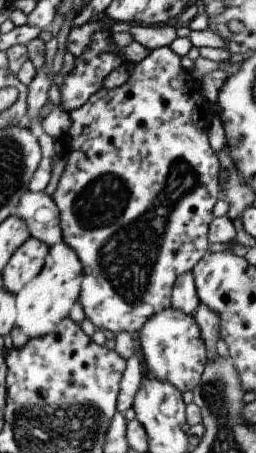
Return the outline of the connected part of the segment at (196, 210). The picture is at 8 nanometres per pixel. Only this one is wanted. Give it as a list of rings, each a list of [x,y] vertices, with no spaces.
[[[166,46],[152,50],[144,60],[138,62],[130,79],[124,85],[112,89],[103,87],[92,95],[81,108],[73,109],[69,113],[72,125],[64,137],[68,149],[68,164],[57,189],[51,196],[60,212],[63,242],[79,255],[84,266],[78,301],[85,311],[85,317],[94,323],[96,329],[103,327],[115,334],[121,331],[130,333],[140,331],[154,314],[172,307],[171,293],[175,281],[179,275],[192,270],[208,252],[209,225],[215,218],[212,209],[223,197],[222,189],[219,187],[221,165],[208,137],[208,119],[214,114],[215,109],[215,105],[204,97],[202,83],[190,71],[182,67],[181,57],[170,46]]]

